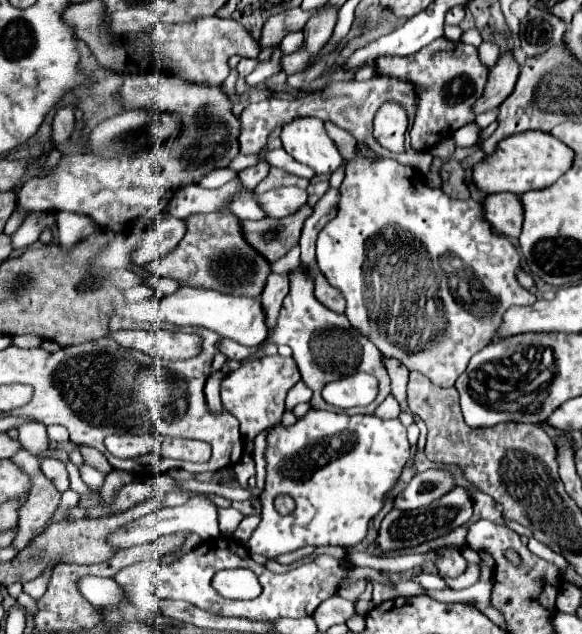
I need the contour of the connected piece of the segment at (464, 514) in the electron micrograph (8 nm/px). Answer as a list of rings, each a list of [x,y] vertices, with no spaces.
[[[457,487],[451,493],[447,493],[445,497],[433,501],[427,507],[419,507],[419,509],[411,509],[411,511],[399,511],[399,509],[391,509],[379,529],[377,535],[377,549],[379,551],[395,551],[395,549],[407,549],[407,547],[417,547],[423,541],[447,535],[449,531],[453,531],[459,525],[465,525],[469,521],[473,513],[473,501],[467,489]]]

